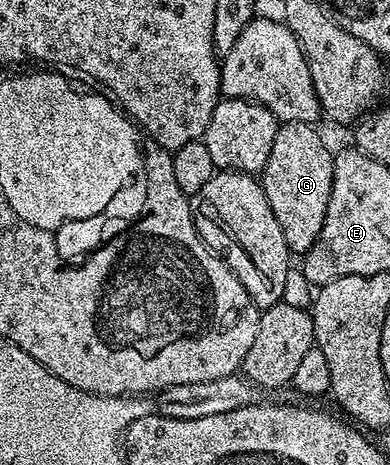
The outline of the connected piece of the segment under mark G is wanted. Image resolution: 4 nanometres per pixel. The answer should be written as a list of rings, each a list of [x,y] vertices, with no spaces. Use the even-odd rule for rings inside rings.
[[[286,122],[276,127],[274,144],[270,147],[270,160],[266,160],[262,171],[264,195],[270,204],[270,212],[274,212],[278,225],[282,227],[282,236],[286,236],[286,244],[293,255],[303,256],[318,240],[318,232],[322,232],[322,220],[326,220],[326,208],[330,204],[330,188],[334,168],[332,167],[333,151],[328,151],[326,143],[320,139],[315,125],[306,122]]]

